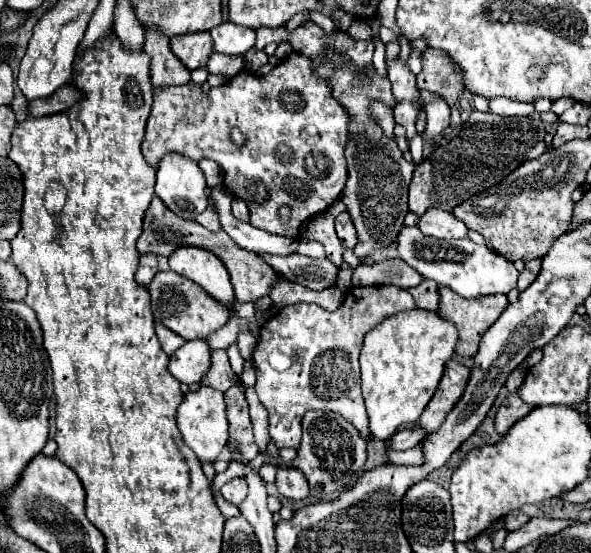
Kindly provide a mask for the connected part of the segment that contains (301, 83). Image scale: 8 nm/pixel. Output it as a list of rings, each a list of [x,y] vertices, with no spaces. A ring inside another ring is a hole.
[[[301,53],[287,55],[277,67],[267,75],[257,75],[251,71],[241,71],[231,77],[225,85],[209,89],[205,95],[201,87],[187,83],[181,87],[163,87],[153,91],[153,109],[147,119],[147,133],[141,145],[143,157],[151,167],[159,167],[159,159],[167,155],[167,151],[177,151],[187,155],[189,159],[201,161],[211,159],[219,163],[223,169],[223,185],[235,199],[243,199],[249,207],[251,219],[249,223],[257,229],[277,233],[289,239],[299,237],[299,227],[305,219],[323,213],[335,199],[339,199],[345,181],[347,181],[347,159],[345,145],[351,137],[349,133],[351,117],[345,107],[333,97],[331,81],[317,77],[311,67],[311,59]],[[295,91],[303,99],[303,107],[299,111],[287,111],[281,103],[281,93]],[[231,129],[239,129],[245,135],[245,143],[237,145],[231,139]],[[279,205],[291,207],[291,221],[281,223],[277,217]]]

